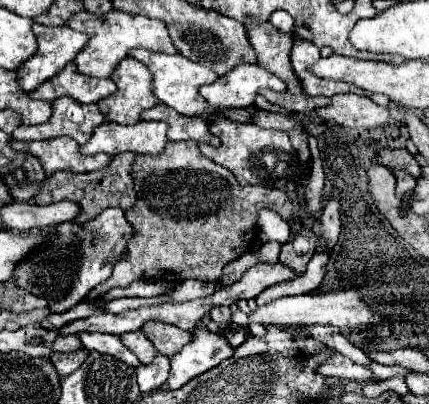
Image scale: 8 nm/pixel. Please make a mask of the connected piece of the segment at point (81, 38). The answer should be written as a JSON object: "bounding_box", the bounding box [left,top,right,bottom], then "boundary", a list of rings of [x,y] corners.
{"bounding_box":[17,23,89,91],"boundary":[[[35,23],[33,31],[37,35],[39,49],[17,69],[19,85],[25,91],[33,91],[41,83],[55,77],[89,41],[87,33],[69,29],[67,25],[47,27]]]}

